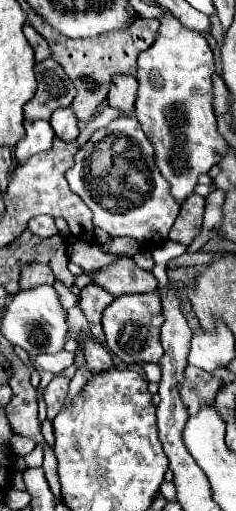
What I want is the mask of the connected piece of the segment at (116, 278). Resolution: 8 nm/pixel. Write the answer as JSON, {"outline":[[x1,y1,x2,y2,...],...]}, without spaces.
{"outline":[[118,256,112,264,92,272,92,284,104,288,112,296,132,292,154,292,158,288,158,280,154,278,154,274,142,270,134,264,132,258,126,256]]}

